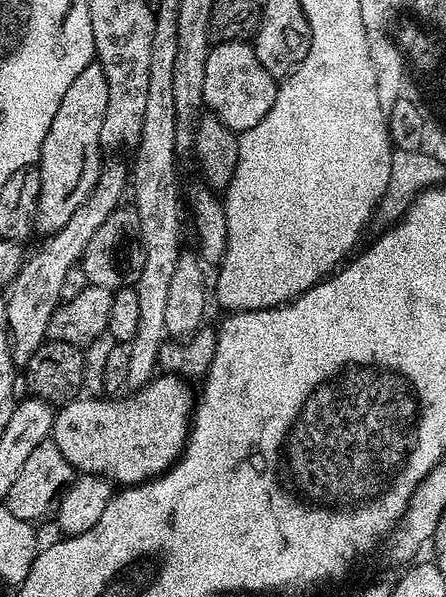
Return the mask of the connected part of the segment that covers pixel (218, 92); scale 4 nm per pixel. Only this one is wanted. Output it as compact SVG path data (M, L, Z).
M215 43L208 54L208 66L204 66L204 98L205 107L213 115L224 122L235 134L241 134L256 126L272 110L272 102L276 102L279 81L264 66L260 66L260 58L256 58L253 47L249 43L219 44Z

